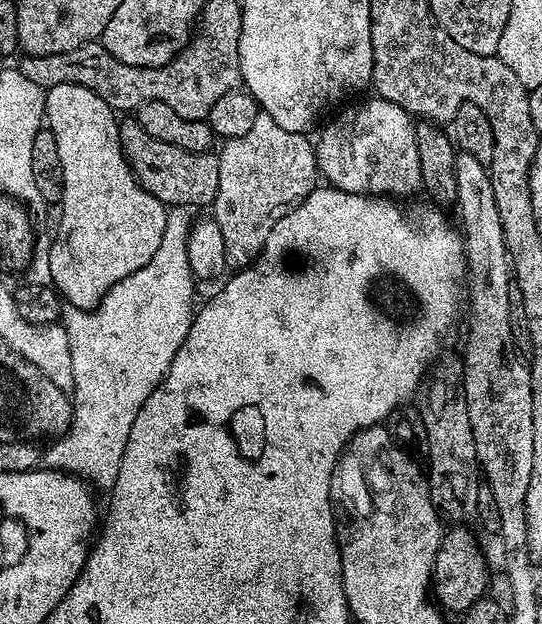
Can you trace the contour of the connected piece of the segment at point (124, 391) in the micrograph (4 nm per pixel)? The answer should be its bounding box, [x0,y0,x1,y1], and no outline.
[41,206,196,492]

